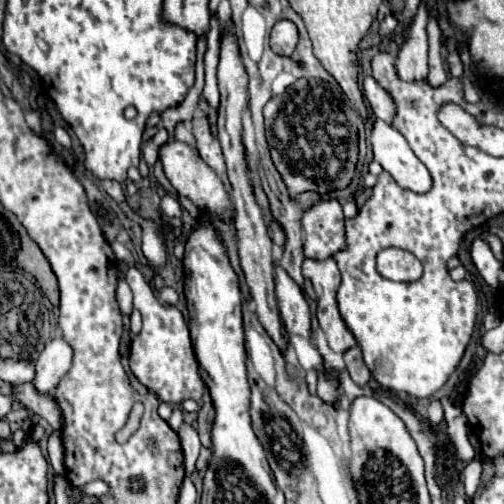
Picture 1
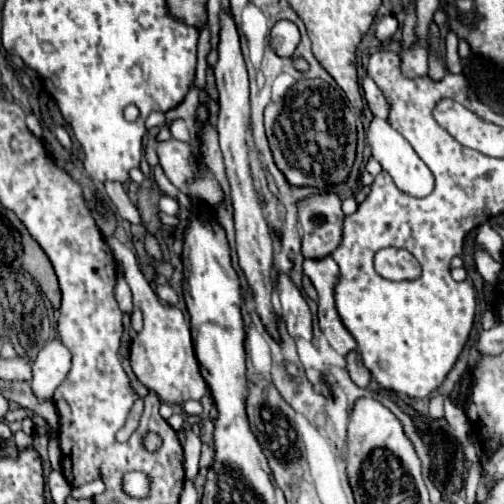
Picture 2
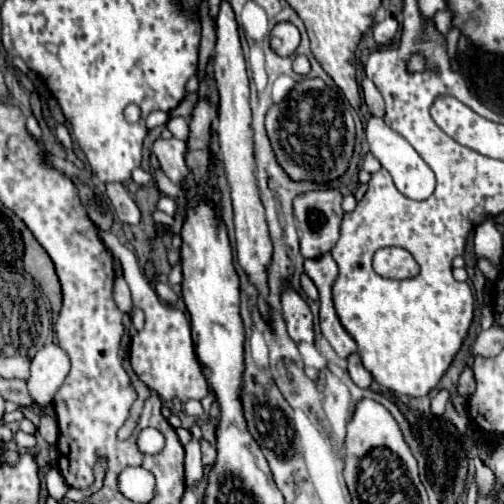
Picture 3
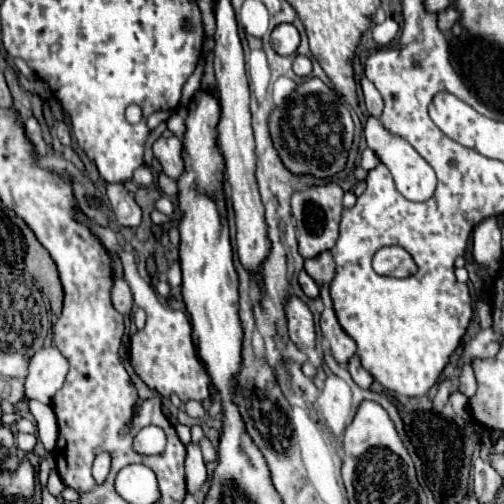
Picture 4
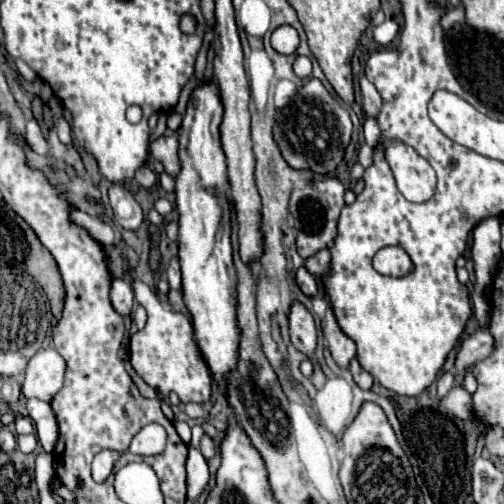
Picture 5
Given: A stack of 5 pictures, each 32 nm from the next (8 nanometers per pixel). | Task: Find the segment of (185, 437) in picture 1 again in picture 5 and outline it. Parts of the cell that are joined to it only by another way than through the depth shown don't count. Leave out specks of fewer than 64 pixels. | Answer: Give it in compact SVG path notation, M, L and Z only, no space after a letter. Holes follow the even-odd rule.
M190 448L188 460L186 460L186 472L188 472L188 500L196 502L202 496L202 492L210 480L208 462L200 450Z

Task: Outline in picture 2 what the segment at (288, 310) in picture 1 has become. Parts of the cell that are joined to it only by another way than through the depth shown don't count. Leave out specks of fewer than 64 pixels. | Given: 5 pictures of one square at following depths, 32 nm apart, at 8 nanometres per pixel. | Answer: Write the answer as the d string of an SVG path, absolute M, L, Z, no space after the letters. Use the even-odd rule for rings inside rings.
M286 274L278 276L276 286L282 302L282 320L286 322L288 334L292 338L304 338L312 342L312 312L302 298L300 290L292 284L292 280Z

